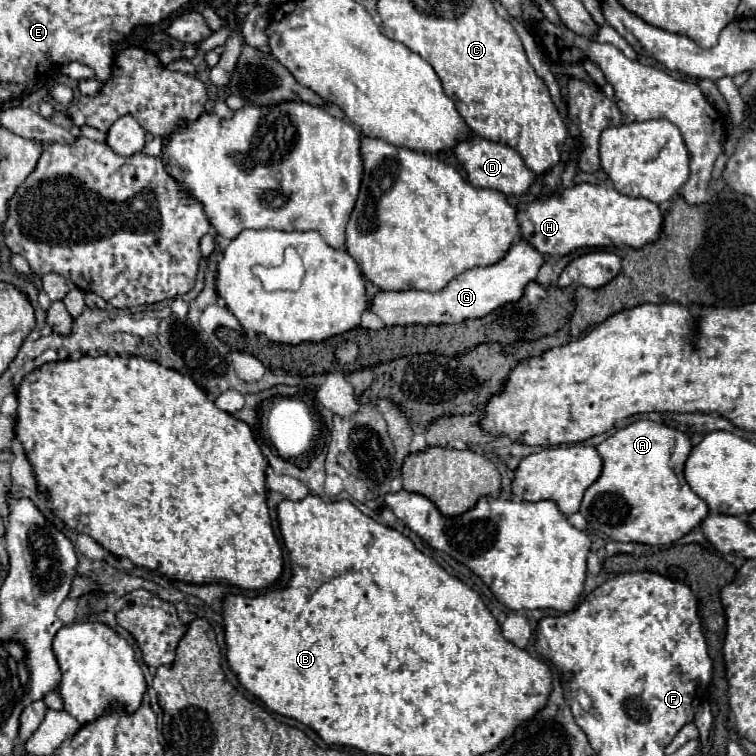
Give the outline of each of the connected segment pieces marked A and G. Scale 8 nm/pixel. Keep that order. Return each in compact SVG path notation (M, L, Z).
M638 420L620 428L596 446L604 460L600 478L586 490L580 514L588 524L616 542L670 545L698 528L710 514L708 504L692 492L684 478L684 464L694 444L688 434L672 426Z
M518 238L508 254L492 266L472 268L458 274L442 292L380 292L372 302L372 312L382 318L386 326L410 326L410 324L458 324L466 318L484 318L492 310L518 302L524 296L524 288L528 282L536 280L540 266L544 264L544 256L528 244L524 238Z

